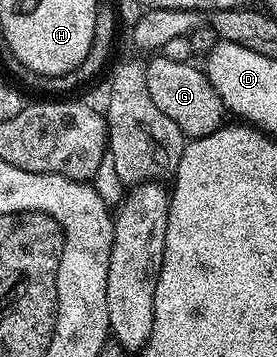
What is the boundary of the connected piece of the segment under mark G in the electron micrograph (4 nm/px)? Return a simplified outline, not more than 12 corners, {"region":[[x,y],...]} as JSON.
{"region":[[155,55],[148,92],[187,138],[228,113],[201,68]]}

